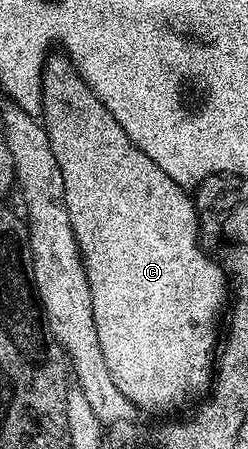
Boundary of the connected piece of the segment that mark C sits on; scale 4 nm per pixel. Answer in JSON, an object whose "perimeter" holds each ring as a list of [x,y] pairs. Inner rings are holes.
{"perimeter":[[[64,54],[50,55],[45,61],[45,67],[41,74],[41,116],[49,141],[51,150],[55,150],[55,162],[59,162],[59,170],[63,170],[63,186],[65,187],[65,201],[69,211],[69,221],[73,227],[73,233],[77,244],[81,248],[81,255],[85,262],[85,273],[91,286],[91,306],[95,318],[95,330],[99,334],[99,350],[103,350],[103,358],[107,358],[107,370],[111,370],[111,378],[123,394],[127,394],[137,409],[145,412],[169,412],[172,408],[181,408],[192,396],[204,397],[210,391],[214,381],[215,353],[219,348],[219,336],[217,340],[217,323],[222,323],[221,311],[227,308],[227,301],[231,296],[231,280],[226,269],[203,247],[199,239],[197,226],[197,206],[194,197],[186,189],[180,188],[173,179],[143,150],[139,150],[127,138],[123,126],[115,122],[111,110],[99,102],[99,98],[87,86],[87,82],[77,73],[77,67],[69,61]]]}

